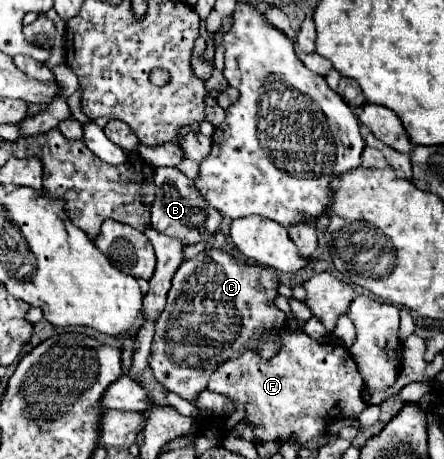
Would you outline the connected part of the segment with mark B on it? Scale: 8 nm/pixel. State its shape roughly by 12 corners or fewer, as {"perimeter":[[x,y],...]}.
{"perimeter":[[156,168],[152,226],[208,242],[222,216],[176,168]]}

